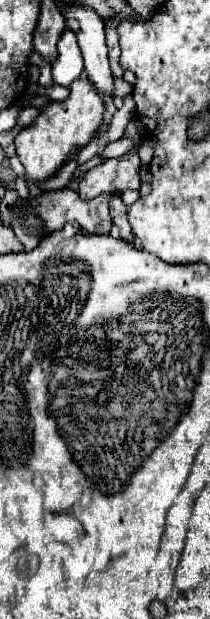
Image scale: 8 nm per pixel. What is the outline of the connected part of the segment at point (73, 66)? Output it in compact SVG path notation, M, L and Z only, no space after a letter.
M68 29L62 33L62 39L58 41L58 59L52 65L54 83L70 87L74 79L82 77L82 69L84 69L82 53L78 49L74 33Z

